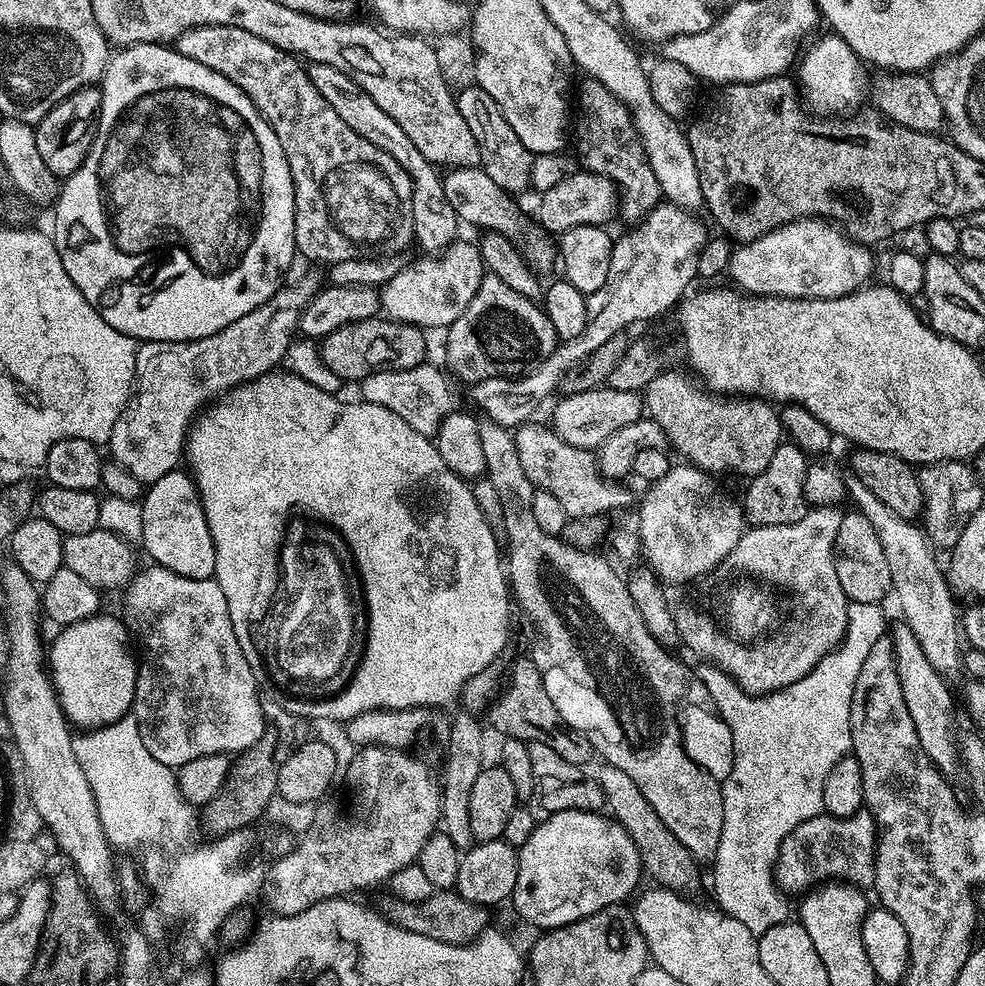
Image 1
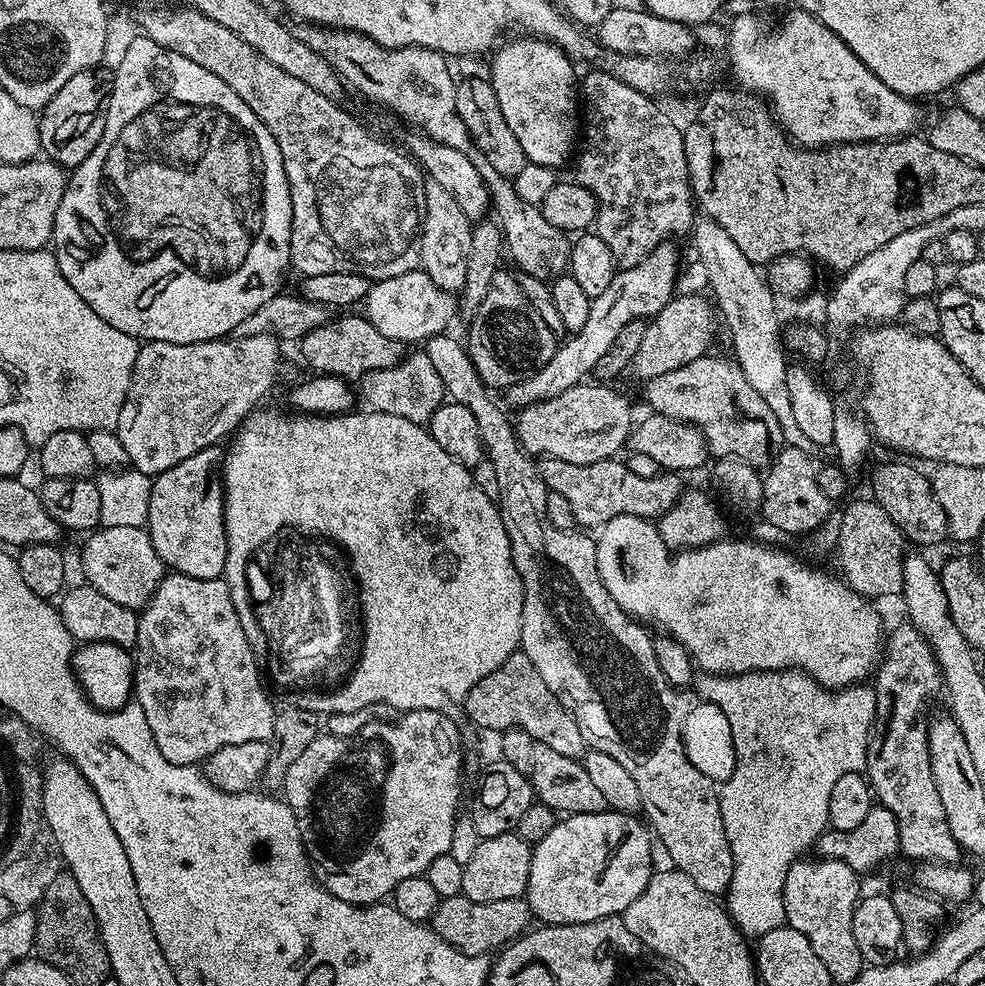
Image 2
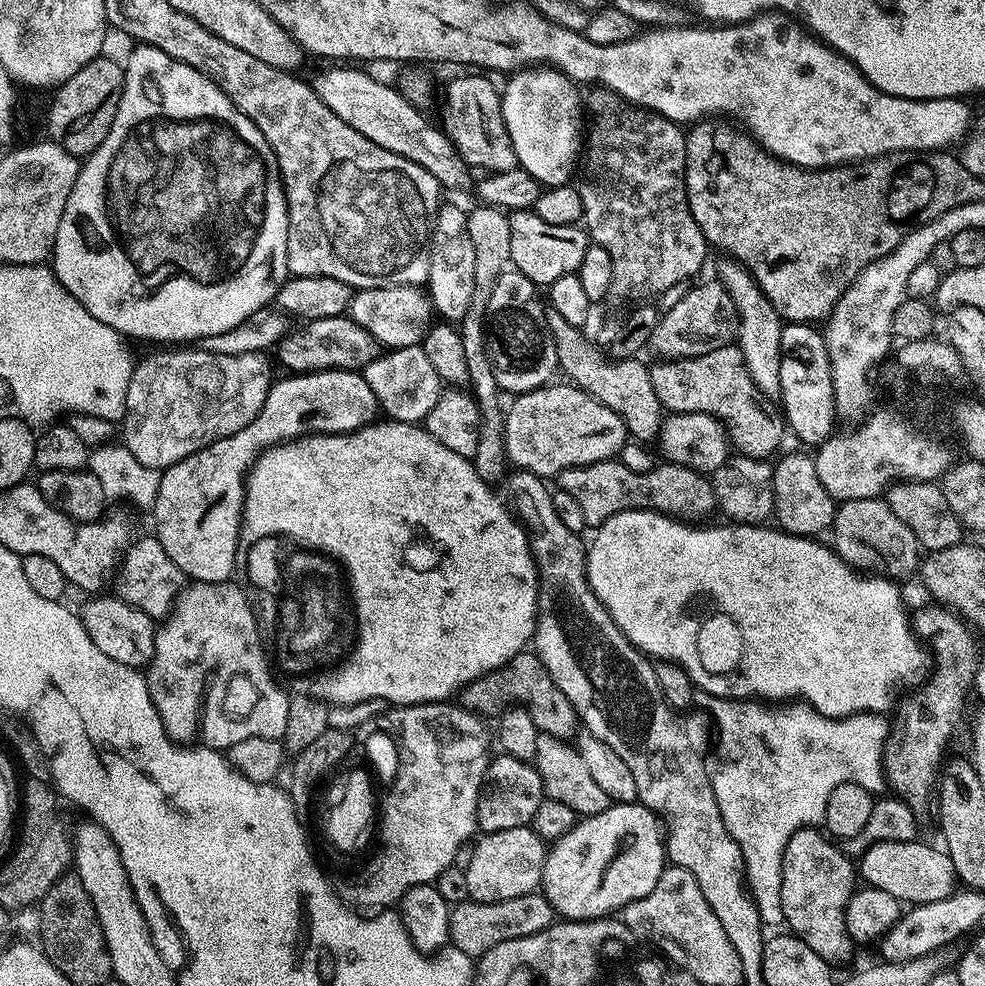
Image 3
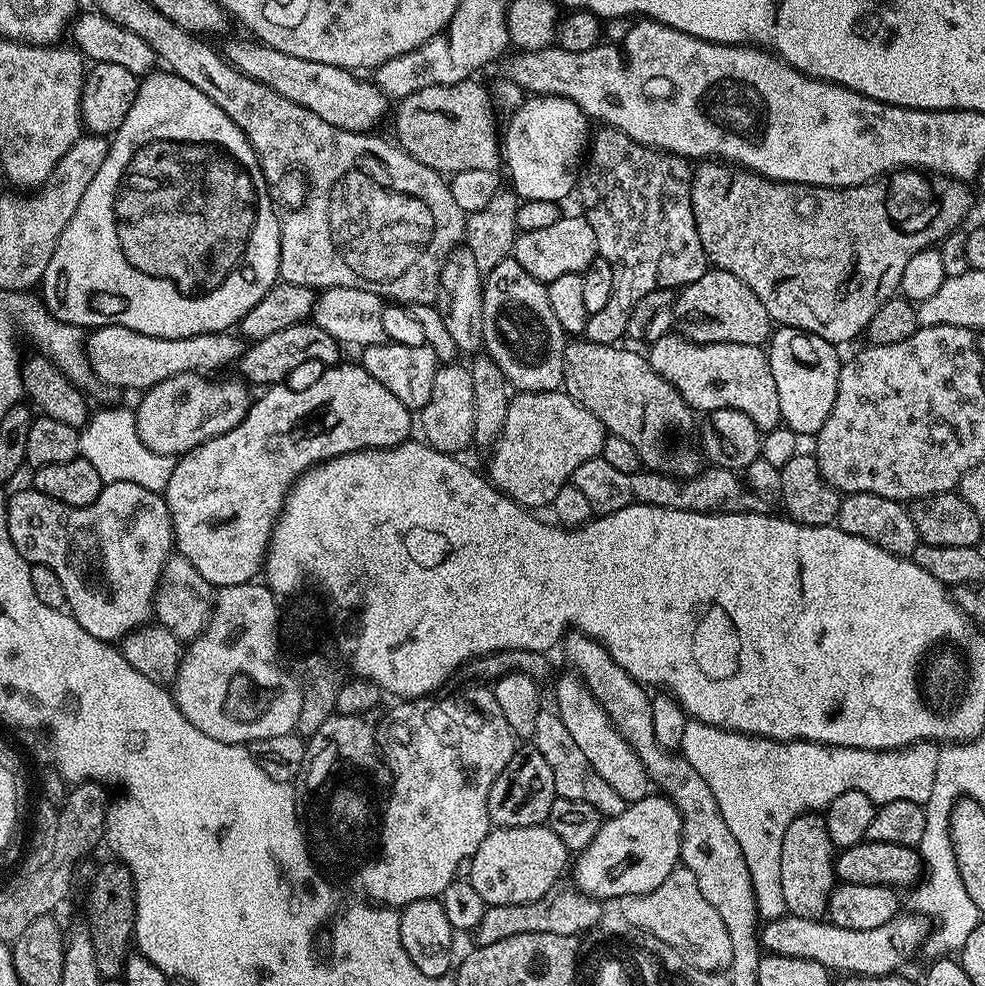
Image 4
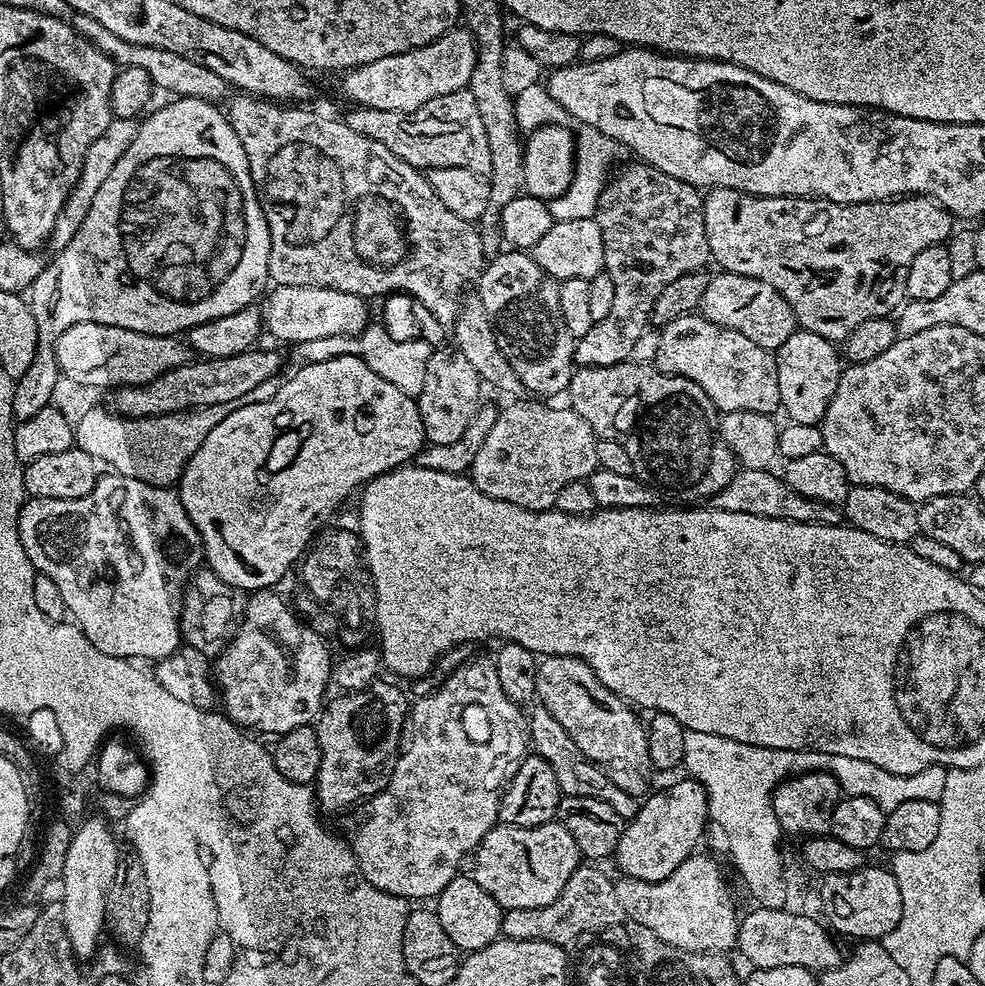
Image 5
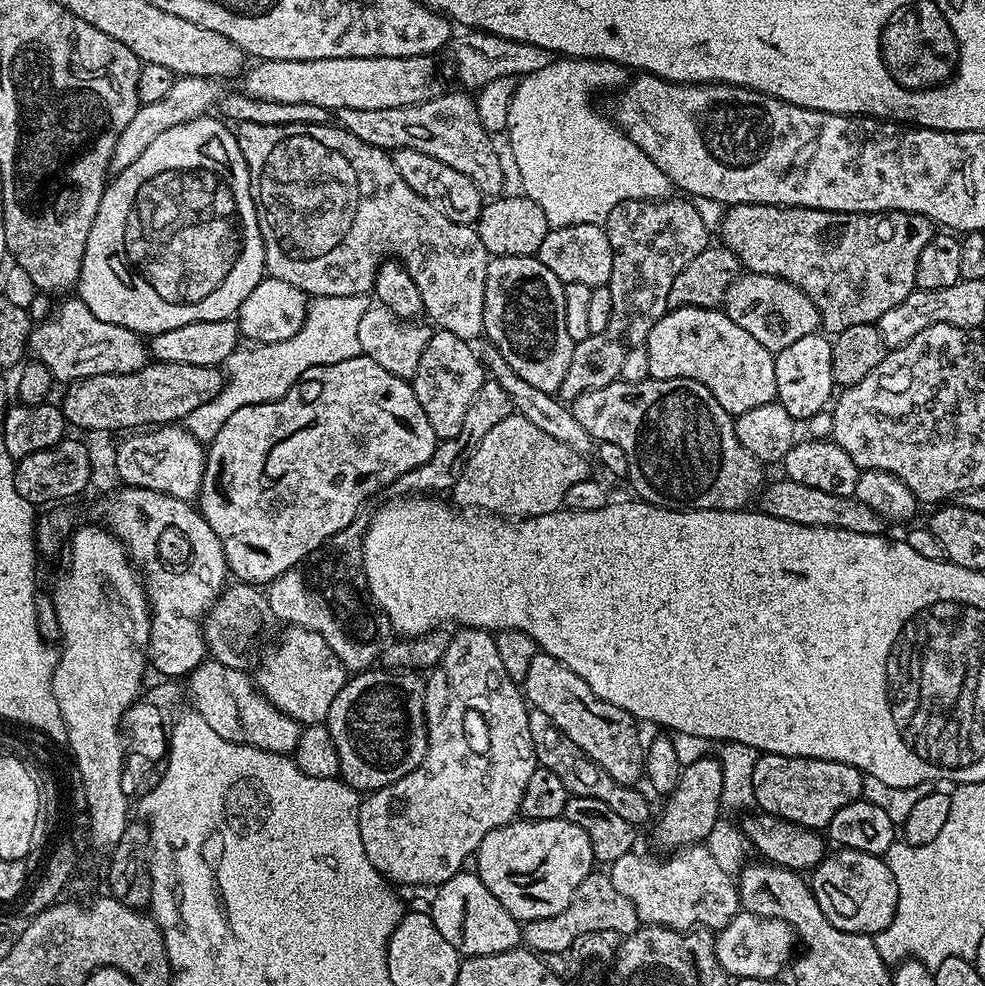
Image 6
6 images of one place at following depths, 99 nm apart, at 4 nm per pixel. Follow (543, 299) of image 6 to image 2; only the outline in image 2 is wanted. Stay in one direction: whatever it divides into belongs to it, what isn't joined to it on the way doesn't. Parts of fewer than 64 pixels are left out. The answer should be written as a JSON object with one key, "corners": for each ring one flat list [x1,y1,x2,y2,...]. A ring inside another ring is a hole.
{"corners":[[507,270,494,274,486,290,486,298,482,298,482,306,478,306,478,310,470,317,469,324,472,324,468,328,468,340,466,339,469,358,482,383,492,390,506,390,512,384,522,382,526,377,542,370,558,347,558,337,552,333,550,326,546,326,546,322,542,322,542,314,538,314,538,310,530,306,526,294,522,292,519,279,515,275,512,277]]}

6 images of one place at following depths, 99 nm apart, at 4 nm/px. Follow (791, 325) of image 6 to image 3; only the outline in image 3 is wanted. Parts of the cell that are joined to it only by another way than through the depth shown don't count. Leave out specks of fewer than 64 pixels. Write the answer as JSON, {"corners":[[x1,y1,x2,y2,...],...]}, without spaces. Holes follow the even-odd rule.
{"corners":[[723,283,700,284,689,287,688,293,682,302,676,303,674,310,661,315,659,322,654,326,652,335,651,351,657,352,660,358,679,358,681,356,701,356,710,354,719,348,729,347,737,339,739,334,739,314,735,308,734,299,731,298]]}

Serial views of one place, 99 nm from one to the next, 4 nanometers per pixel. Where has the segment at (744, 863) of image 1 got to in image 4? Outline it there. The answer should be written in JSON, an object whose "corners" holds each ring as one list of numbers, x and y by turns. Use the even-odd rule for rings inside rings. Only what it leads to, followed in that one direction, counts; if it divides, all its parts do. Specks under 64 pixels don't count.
{"corners":[[693,719,687,721,679,751,690,762,690,766,702,774,706,786,710,786,718,802,722,818,726,818,726,826,730,826,730,834,738,838,742,858,746,858,746,866,750,870,760,919,764,922,780,919,788,912,786,898,782,895,782,838,786,834,786,826,790,826,794,818,804,812,819,813,827,809,828,804,834,802,838,794,846,794,846,790,858,790,858,794,866,794,866,798,870,798,877,806,906,800,906,784,896,788,896,784,890,782,896,778,900,780,894,768,896,762,900,762,900,758,896,758,896,751,875,752,866,748,815,744,809,740,768,740,765,736,747,736,745,732,731,732],[890,788,900,790,900,794,890,796]]}

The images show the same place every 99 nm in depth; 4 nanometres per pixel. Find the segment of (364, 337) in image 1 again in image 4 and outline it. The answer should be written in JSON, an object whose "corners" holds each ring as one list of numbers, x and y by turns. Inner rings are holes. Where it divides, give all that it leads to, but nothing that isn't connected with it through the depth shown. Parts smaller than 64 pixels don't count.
{"corners":[[305,322,294,326,286,326,286,330,278,330,274,334,270,334,270,338,251,341,245,347,244,353,241,354,238,361,238,369,240,368,241,372,239,375,249,385,280,386,287,381,284,379,291,372,298,371,303,364,335,366,341,363,340,352,342,352,342,345,334,338,330,338,330,334,326,334,326,330,322,330,317,324]]}

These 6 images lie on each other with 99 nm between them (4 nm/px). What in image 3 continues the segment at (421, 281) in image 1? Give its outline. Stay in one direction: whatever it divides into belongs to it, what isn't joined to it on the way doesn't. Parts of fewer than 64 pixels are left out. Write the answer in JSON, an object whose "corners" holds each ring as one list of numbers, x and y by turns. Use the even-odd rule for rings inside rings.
{"corners":[[415,286,359,289,352,298,350,318,358,326,365,328,377,344,385,349,411,348,424,339,434,316,429,297,421,289,420,292]]}

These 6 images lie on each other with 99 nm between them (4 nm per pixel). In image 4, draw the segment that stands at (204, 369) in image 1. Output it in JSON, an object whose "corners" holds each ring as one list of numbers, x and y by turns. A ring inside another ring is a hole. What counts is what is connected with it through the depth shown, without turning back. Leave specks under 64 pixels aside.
{"corners":[[187,372,174,374,174,378,166,378,147,389,141,395,144,397,141,398,140,405,135,405,134,408,138,438,142,438,146,447,154,450,154,454,179,458,202,442,234,430,234,426,244,420,244,415,249,410,249,389,239,379,216,379,220,378]]}

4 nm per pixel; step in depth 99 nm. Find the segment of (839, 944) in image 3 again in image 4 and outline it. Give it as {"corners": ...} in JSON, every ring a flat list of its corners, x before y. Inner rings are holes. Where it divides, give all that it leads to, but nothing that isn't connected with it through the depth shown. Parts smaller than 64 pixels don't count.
{"corners":[[804,812,790,826,782,838,782,895,791,915,819,920,828,911,832,889,838,879,834,866,834,845,826,830,823,815]]}

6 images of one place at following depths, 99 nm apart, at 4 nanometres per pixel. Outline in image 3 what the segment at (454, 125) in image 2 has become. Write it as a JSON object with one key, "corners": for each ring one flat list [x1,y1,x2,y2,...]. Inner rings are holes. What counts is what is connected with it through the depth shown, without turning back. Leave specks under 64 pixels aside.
{"corners":[[532,210,513,211,508,221,511,267,526,274,526,278,533,280,537,286,553,284,558,278,576,272,582,266,582,258,590,243,590,237,583,227,576,224,550,226,550,222,542,222,542,218,538,218]]}

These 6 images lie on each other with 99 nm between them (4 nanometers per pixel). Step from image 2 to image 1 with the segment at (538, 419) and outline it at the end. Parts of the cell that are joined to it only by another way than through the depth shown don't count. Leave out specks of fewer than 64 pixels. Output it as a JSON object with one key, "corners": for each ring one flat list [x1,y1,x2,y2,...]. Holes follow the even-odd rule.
{"corners":[[605,386,560,398,552,412,550,427,566,442,579,448,596,450,608,441,614,430,622,430,622,426,630,426,630,422,641,419,644,411,643,399,637,393]]}

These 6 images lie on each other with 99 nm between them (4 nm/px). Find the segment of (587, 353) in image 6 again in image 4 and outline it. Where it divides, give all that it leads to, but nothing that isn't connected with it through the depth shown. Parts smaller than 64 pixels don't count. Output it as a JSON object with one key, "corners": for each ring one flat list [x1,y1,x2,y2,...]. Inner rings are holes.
{"corners":[[604,126,599,130,601,132,597,136,595,133,590,140,590,151,586,156,586,167,583,169,578,181,578,196,584,199,582,215,584,219,590,222,590,230,594,230,596,251,603,260,610,262,610,266,614,270,614,290,610,290,610,299,606,301,606,307,598,310,598,314,588,317,583,335,592,344,616,344,625,339,630,314,634,314,634,306,638,306,638,302,642,302,642,298,646,298,646,294,650,294,659,288,679,290,690,282,698,282,698,278,702,278,702,274,706,274,710,270,710,261,706,250,702,246,702,238,698,238,696,219,694,218,694,206,692,205,693,165,682,156,672,156,669,152,657,152,655,148,648,148,644,144,635,144,629,136,622,134,616,128]]}

